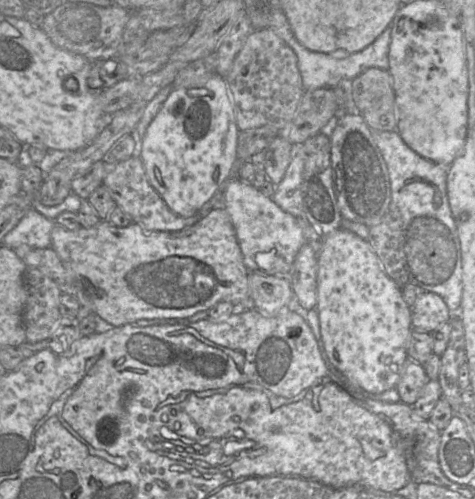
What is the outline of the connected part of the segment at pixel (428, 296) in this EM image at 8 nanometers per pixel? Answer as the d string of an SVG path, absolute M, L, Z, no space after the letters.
M423 291L411 307L411 325L418 331L432 332L449 322L451 311L437 294Z

